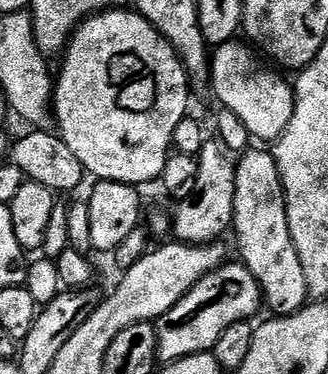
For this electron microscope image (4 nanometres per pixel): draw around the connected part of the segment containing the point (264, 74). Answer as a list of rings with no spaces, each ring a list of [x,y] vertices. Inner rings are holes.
[[[238,42],[219,43],[213,48],[210,61],[212,92],[225,110],[236,113],[236,117],[248,125],[251,137],[277,141],[284,129],[288,129],[288,121],[292,121],[294,88],[277,75],[279,72],[273,66],[265,67],[261,63],[263,60],[245,42]]]

